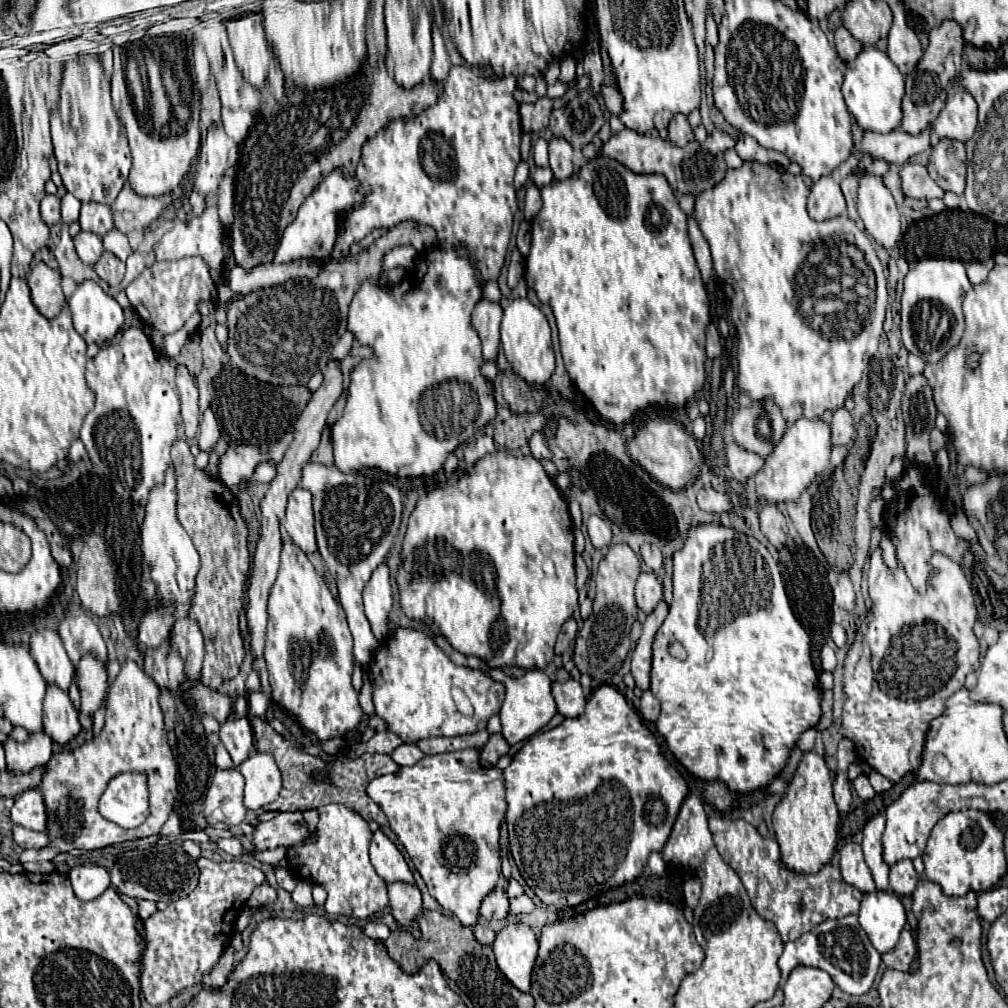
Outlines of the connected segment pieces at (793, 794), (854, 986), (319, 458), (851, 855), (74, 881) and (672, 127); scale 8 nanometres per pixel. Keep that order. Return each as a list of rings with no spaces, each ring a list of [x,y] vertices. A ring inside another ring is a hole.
[[[805,752],[797,772],[789,784],[789,790],[775,806],[773,812],[773,830],[781,850],[781,862],[787,870],[815,874],[825,864],[831,862],[835,848],[837,848],[837,826],[839,826],[839,812],[833,802],[833,788],[831,788],[831,774],[825,766],[823,756],[817,752]]]
[[[845,916],[845,918],[835,918],[835,920],[825,920],[819,926],[815,926],[813,930],[801,934],[801,938],[793,940],[793,942],[785,942],[783,944],[783,954],[779,958],[779,970],[781,970],[781,982],[785,982],[785,978],[789,976],[789,972],[797,966],[797,964],[805,964],[805,966],[815,966],[821,968],[825,972],[831,974],[833,982],[847,994],[853,996],[861,996],[867,994],[877,968],[879,968],[881,956],[879,952],[873,948],[873,944],[869,942],[865,930],[859,926],[857,916]]]
[[[329,428],[323,430],[321,434],[321,444],[317,446],[317,450],[311,456],[313,462],[319,464],[333,464],[333,450],[331,450],[331,440],[329,440]]]
[[[849,842],[839,850],[839,854],[841,854],[841,876],[843,876],[843,880],[853,884],[855,888],[859,888],[863,894],[873,892],[875,882],[873,882],[869,866],[863,860],[861,844]]]
[[[85,864],[85,866],[75,866],[69,872],[69,880],[73,886],[73,892],[79,900],[87,902],[87,900],[95,900],[97,896],[101,896],[111,880],[109,880],[109,872],[101,866],[95,864]]]
[[[683,114],[673,116],[667,130],[669,130],[669,136],[667,138],[675,146],[685,146],[685,144],[689,144],[693,140],[693,130],[691,130],[691,126],[689,126],[689,122],[687,122],[687,118]]]

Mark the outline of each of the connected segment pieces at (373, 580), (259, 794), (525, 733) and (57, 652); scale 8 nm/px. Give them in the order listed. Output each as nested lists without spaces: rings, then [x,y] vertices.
[[[381,564],[369,578],[363,590],[363,606],[365,616],[373,626],[373,634],[377,640],[387,640],[387,616],[393,606],[391,584],[389,584],[389,568]]]
[[[253,752],[243,764],[239,764],[239,772],[245,778],[243,802],[249,810],[259,810],[279,796],[281,774],[271,754]]]
[[[529,670],[525,672],[521,678],[505,678],[503,680],[507,686],[507,694],[501,706],[501,724],[503,724],[503,738],[509,744],[517,744],[523,742],[527,738],[531,738],[535,732],[539,732],[541,728],[545,728],[551,718],[555,716],[557,708],[555,708],[555,700],[551,696],[551,680],[543,670]]]
[[[41,630],[31,636],[31,656],[39,666],[41,676],[47,684],[55,684],[67,692],[69,684],[73,682],[75,670],[73,664],[63,648],[63,642],[57,632]]]

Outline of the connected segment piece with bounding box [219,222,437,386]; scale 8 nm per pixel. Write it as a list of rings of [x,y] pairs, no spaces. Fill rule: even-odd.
[[[401,222],[399,226],[391,228],[387,236],[379,238],[373,242],[371,248],[363,250],[357,260],[347,260],[345,262],[327,262],[323,272],[317,278],[295,278],[285,284],[273,286],[273,288],[263,288],[255,290],[247,296],[233,294],[233,290],[227,284],[221,284],[219,288],[219,302],[221,306],[227,308],[227,354],[231,362],[245,372],[247,376],[253,376],[261,382],[269,382],[275,386],[291,386],[291,384],[307,384],[309,378],[327,366],[327,360],[331,358],[331,350],[335,342],[341,338],[341,334],[347,330],[347,308],[353,298],[353,294],[359,290],[359,286],[373,278],[377,280],[383,270],[383,256],[393,248],[401,244],[413,244],[419,252],[429,252],[437,248],[437,234],[431,226],[423,226],[417,222]]]

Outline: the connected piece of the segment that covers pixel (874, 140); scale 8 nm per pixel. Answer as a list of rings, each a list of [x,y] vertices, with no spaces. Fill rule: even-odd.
[[[931,124],[921,134],[905,134],[901,128],[889,134],[873,134],[865,132],[861,144],[855,144],[855,150],[871,154],[873,158],[885,160],[889,164],[903,164],[911,156],[925,152],[929,148]]]

